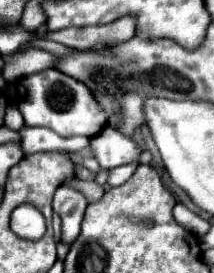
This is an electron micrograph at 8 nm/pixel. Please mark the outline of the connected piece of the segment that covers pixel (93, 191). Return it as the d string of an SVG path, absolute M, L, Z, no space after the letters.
M68 177L64 183L70 185L72 189L76 189L76 191L80 191L86 197L88 203L94 203L104 195L104 189L96 181L80 181L76 177Z

